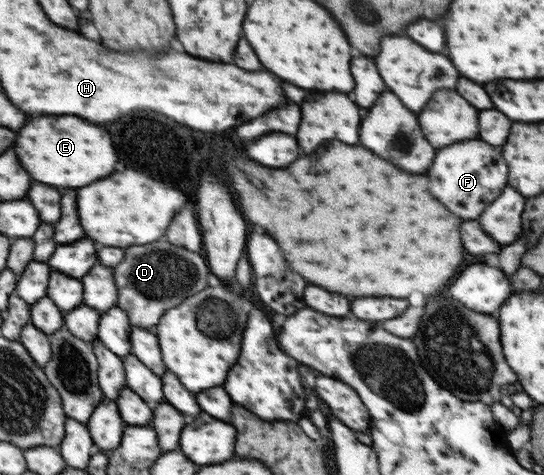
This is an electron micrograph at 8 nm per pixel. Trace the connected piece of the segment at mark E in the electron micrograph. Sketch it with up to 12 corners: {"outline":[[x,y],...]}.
{"outline":[[80,116],[30,122],[16,150],[38,182],[90,186],[118,162]]}

